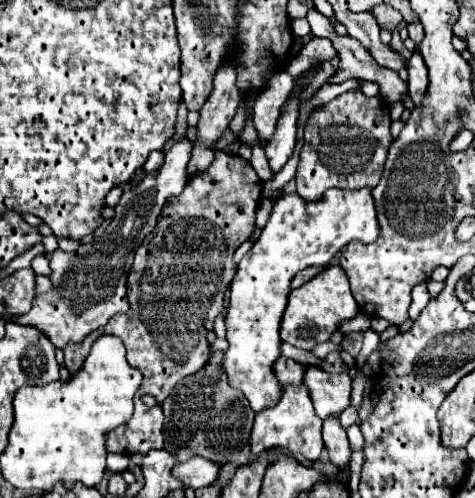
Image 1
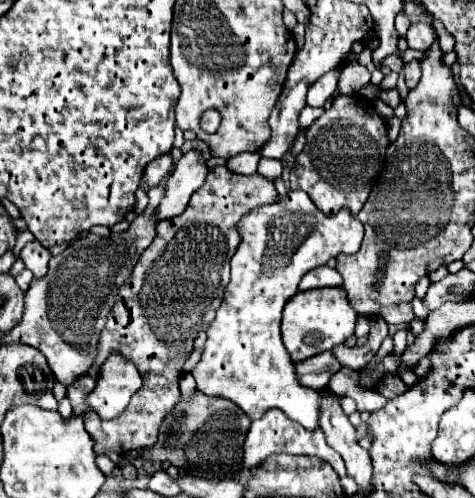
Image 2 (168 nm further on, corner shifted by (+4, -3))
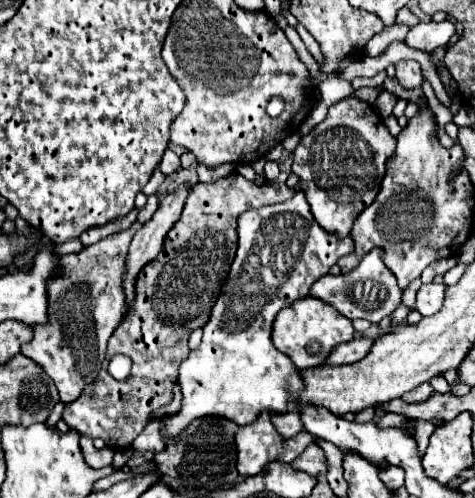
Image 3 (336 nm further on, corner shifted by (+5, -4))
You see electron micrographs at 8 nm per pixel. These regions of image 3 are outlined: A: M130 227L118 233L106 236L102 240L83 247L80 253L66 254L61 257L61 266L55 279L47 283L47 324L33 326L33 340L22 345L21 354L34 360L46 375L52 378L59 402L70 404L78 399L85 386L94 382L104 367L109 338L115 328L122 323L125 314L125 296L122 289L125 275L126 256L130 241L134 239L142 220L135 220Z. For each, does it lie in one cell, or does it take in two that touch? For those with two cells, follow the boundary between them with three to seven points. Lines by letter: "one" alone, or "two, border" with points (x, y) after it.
A: one

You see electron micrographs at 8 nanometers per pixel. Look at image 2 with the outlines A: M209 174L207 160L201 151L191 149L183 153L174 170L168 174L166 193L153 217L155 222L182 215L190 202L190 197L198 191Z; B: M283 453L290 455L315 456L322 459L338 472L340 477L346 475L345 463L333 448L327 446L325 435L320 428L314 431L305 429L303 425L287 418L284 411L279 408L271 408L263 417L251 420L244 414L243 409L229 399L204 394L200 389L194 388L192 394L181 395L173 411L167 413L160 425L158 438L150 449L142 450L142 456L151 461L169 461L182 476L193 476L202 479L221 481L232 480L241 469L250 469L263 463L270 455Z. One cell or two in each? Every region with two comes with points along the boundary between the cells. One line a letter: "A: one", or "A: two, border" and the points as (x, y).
A: one
B: two, border (252, 420), (243, 440), (243, 467)

